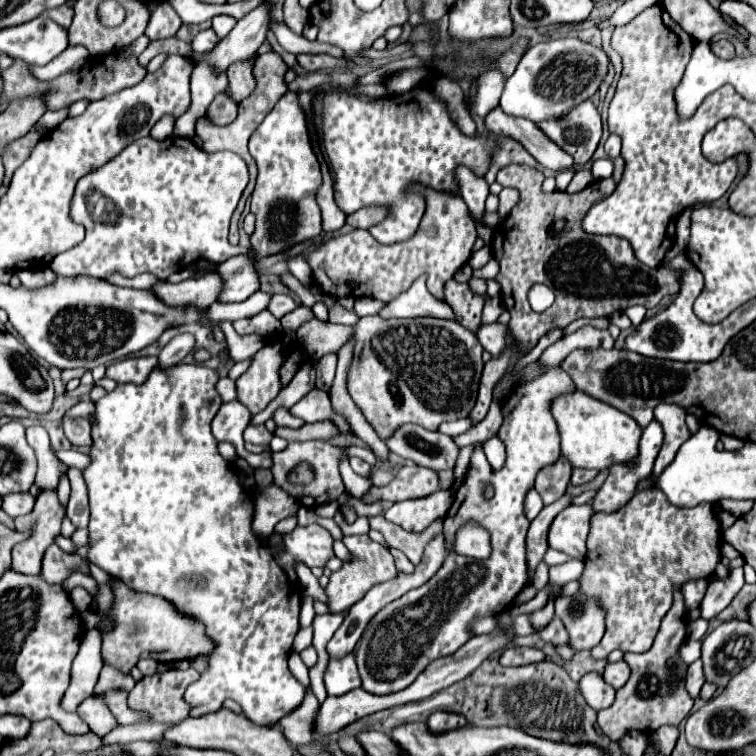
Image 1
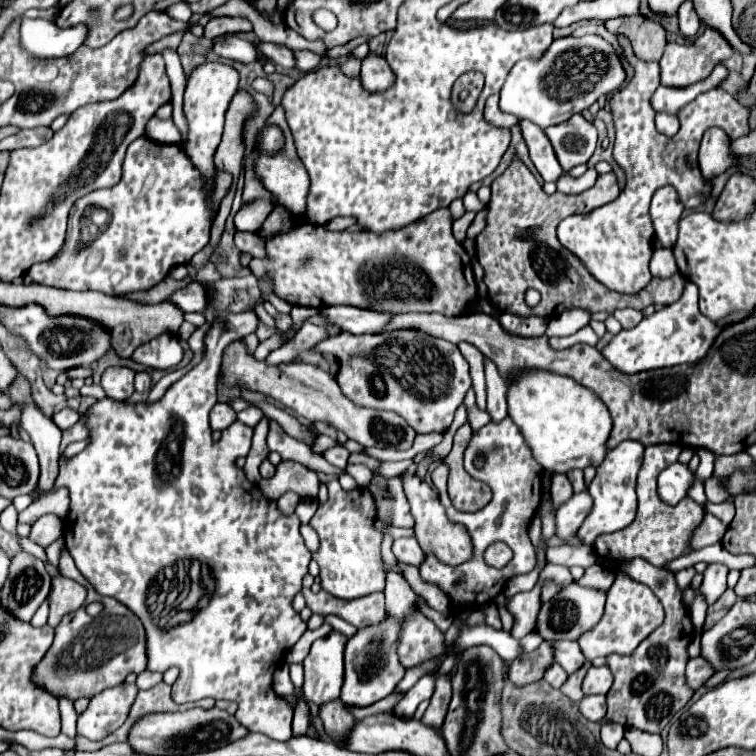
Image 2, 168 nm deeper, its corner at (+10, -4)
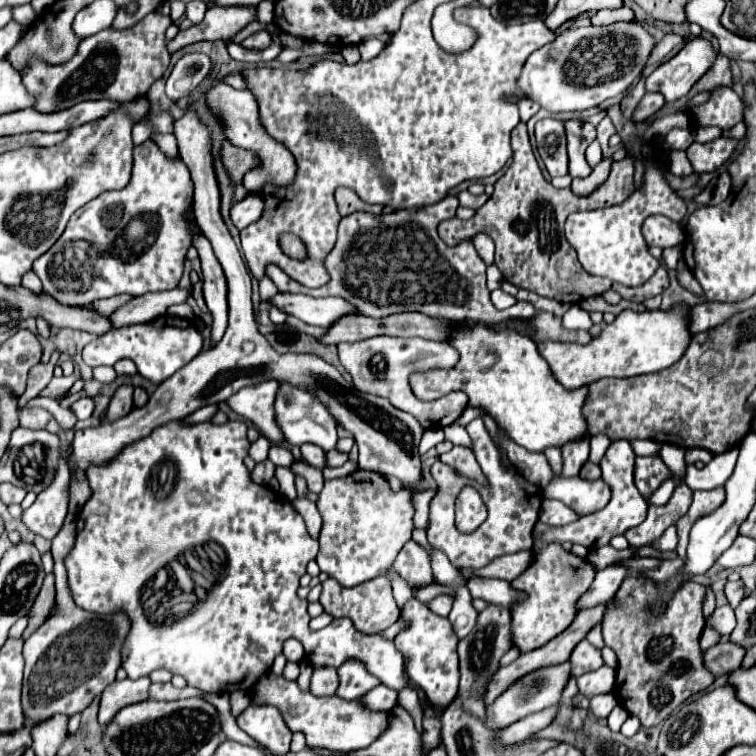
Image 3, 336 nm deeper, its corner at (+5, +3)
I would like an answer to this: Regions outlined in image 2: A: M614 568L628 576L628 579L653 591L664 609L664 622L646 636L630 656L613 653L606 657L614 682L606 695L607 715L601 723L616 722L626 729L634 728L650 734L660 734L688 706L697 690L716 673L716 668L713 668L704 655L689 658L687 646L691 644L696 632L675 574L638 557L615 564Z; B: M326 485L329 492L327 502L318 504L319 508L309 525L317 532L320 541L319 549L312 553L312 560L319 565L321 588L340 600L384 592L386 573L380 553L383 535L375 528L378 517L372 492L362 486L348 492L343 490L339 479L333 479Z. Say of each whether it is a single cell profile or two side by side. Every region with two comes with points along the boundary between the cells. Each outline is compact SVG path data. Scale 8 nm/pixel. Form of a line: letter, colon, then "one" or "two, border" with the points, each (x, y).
A: two, border (690, 659), (685, 664), (685, 680), (696, 691)
B: one

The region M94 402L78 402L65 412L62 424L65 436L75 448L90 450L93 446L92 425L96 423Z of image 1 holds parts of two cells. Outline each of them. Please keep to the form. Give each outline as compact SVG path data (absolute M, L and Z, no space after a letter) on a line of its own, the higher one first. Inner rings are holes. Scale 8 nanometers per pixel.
M78 402L72 408L69 408L65 412L65 417L69 417L70 419L79 419L83 418L90 422L90 424L95 425L96 423L96 408L94 402Z
M63 417L65 436L75 448L90 450L93 446L92 424L86 419L70 419Z

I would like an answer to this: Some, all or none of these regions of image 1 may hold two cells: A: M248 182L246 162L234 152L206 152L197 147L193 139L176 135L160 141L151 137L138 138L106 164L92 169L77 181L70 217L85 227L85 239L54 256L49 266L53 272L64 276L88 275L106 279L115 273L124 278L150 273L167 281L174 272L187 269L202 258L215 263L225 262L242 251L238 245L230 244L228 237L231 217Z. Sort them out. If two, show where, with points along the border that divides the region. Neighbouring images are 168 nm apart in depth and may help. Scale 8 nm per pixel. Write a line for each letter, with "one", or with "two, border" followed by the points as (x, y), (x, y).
A: one

